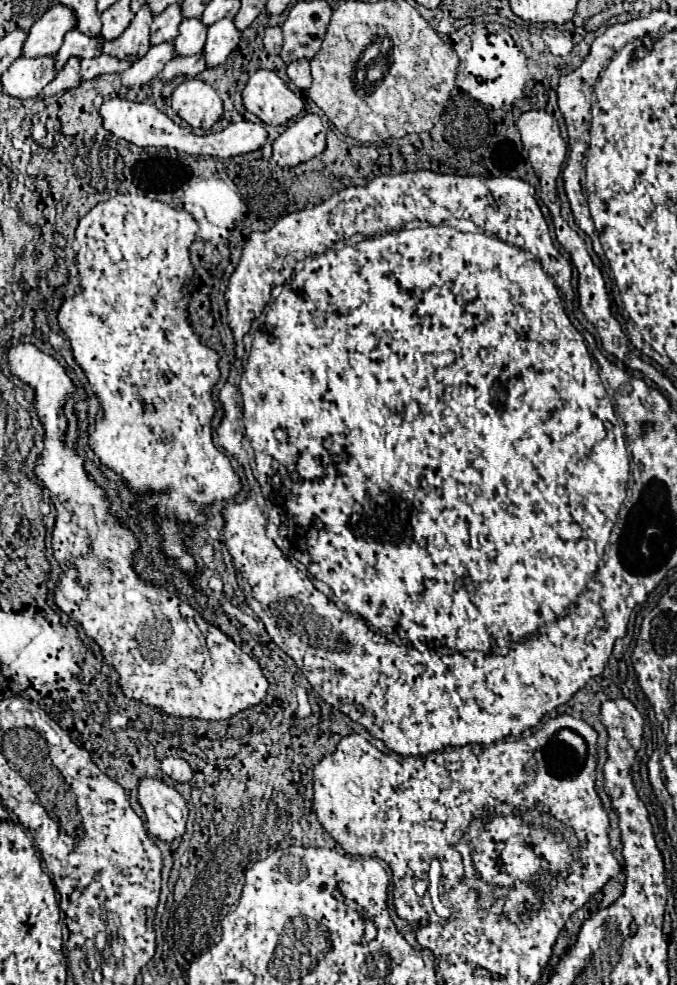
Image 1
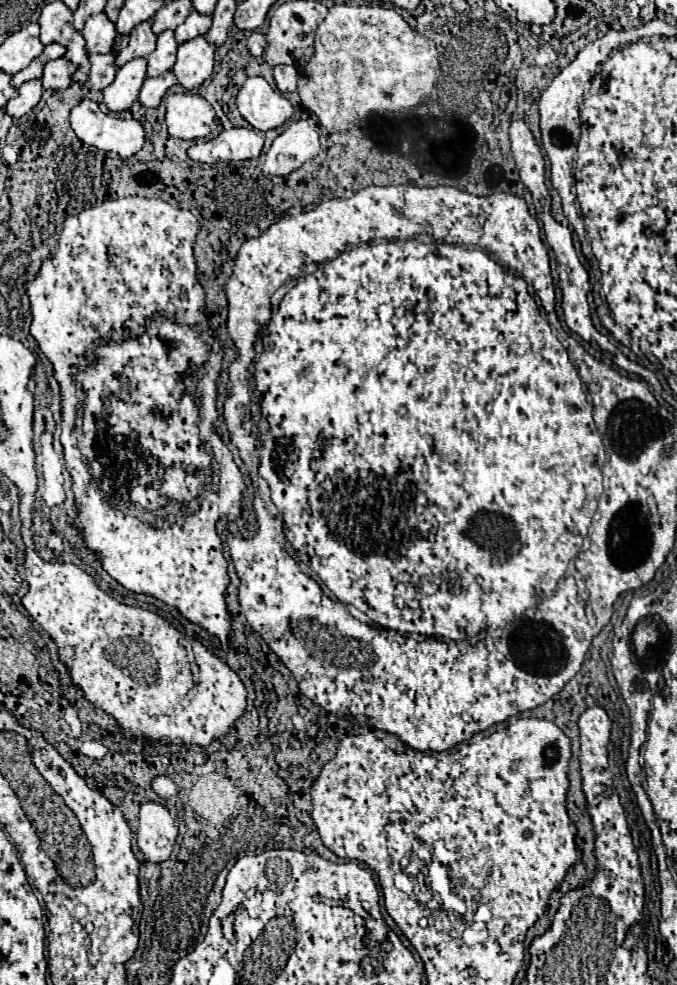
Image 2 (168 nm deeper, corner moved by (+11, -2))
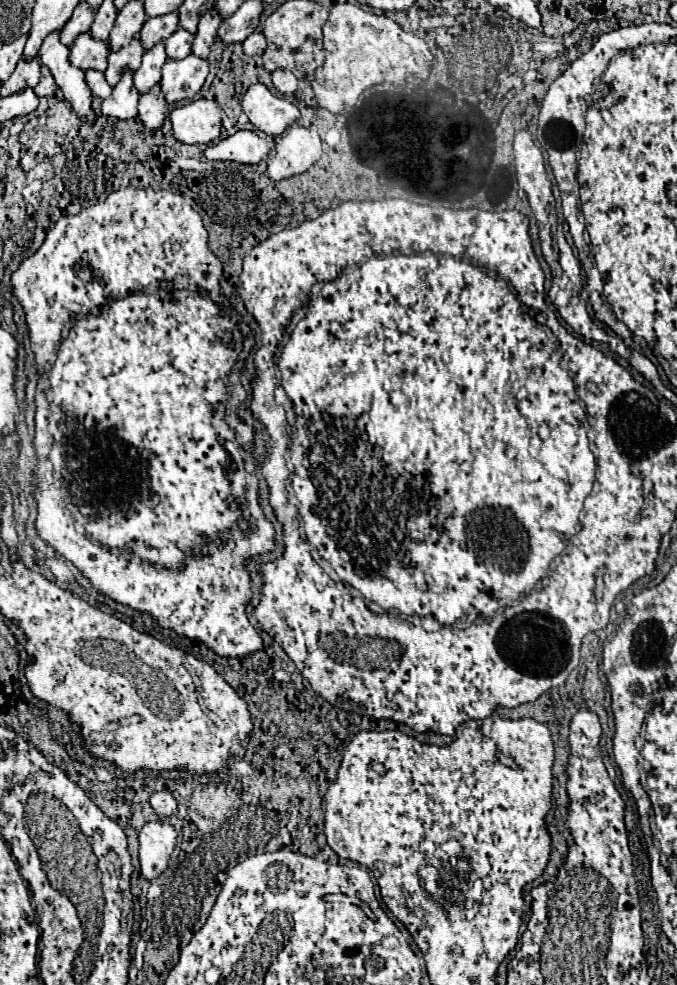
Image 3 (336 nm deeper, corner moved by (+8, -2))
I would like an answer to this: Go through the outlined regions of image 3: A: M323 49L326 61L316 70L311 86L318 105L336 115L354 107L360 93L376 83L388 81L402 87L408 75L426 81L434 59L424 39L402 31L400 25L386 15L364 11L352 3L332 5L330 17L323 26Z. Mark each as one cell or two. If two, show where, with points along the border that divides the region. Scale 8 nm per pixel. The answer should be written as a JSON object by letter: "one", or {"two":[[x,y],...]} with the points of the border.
{"A":"one"}

